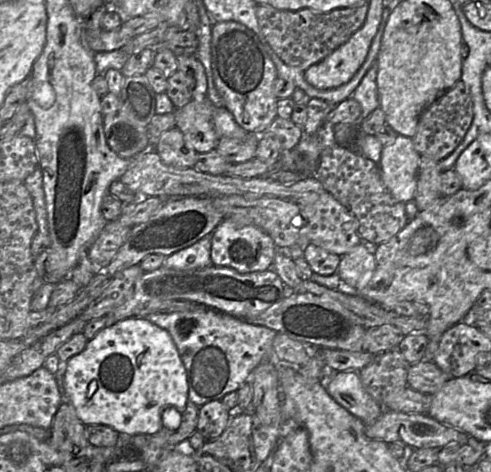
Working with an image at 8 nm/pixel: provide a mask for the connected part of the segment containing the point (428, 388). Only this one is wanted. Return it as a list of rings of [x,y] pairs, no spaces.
[[[421,361],[410,366],[407,385],[417,392],[433,395],[449,379],[450,377],[432,361]]]

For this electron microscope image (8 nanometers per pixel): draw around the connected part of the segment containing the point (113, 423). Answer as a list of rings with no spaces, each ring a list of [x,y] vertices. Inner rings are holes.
[[[131,317],[107,325],[89,340],[80,354],[63,364],[63,369],[68,400],[87,427],[103,424],[125,436],[153,435],[168,426],[172,420],[169,416],[180,417],[188,402],[187,372],[172,336],[145,317]]]

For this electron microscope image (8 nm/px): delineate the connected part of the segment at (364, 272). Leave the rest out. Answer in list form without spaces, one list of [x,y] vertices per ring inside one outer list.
[[[361,242],[341,256],[338,275],[345,284],[360,290],[367,285],[374,270],[375,255]]]

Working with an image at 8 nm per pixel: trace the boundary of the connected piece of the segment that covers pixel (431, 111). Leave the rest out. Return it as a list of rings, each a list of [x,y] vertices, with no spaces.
[[[459,80],[440,95],[420,115],[417,131],[413,137],[415,150],[435,161],[447,157],[460,144],[473,120],[473,102],[469,89]]]

